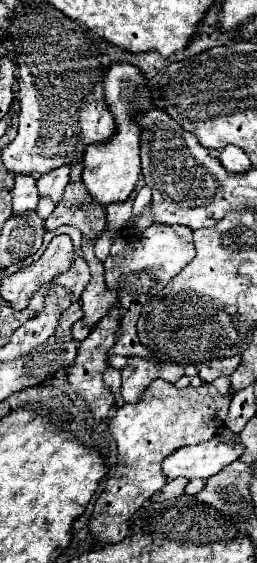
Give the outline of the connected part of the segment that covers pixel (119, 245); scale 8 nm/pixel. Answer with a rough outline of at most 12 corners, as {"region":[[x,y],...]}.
{"region":[[192,230],[116,238],[106,286],[124,316],[110,354],[158,362],[138,340],[146,300],[196,256]]}

